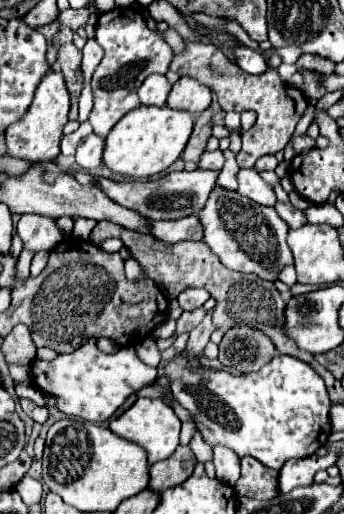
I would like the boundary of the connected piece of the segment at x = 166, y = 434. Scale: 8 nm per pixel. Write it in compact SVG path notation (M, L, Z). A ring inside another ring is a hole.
M137 399L123 415L115 417L111 423L109 423L109 429L127 439L127 441L133 441L137 443L139 447L143 447L147 451L147 461L149 465L157 463L157 461L163 461L167 457L173 455L173 451L177 449L179 445L179 429L181 429L181 421L179 417L175 415L175 411L165 405L161 399Z

